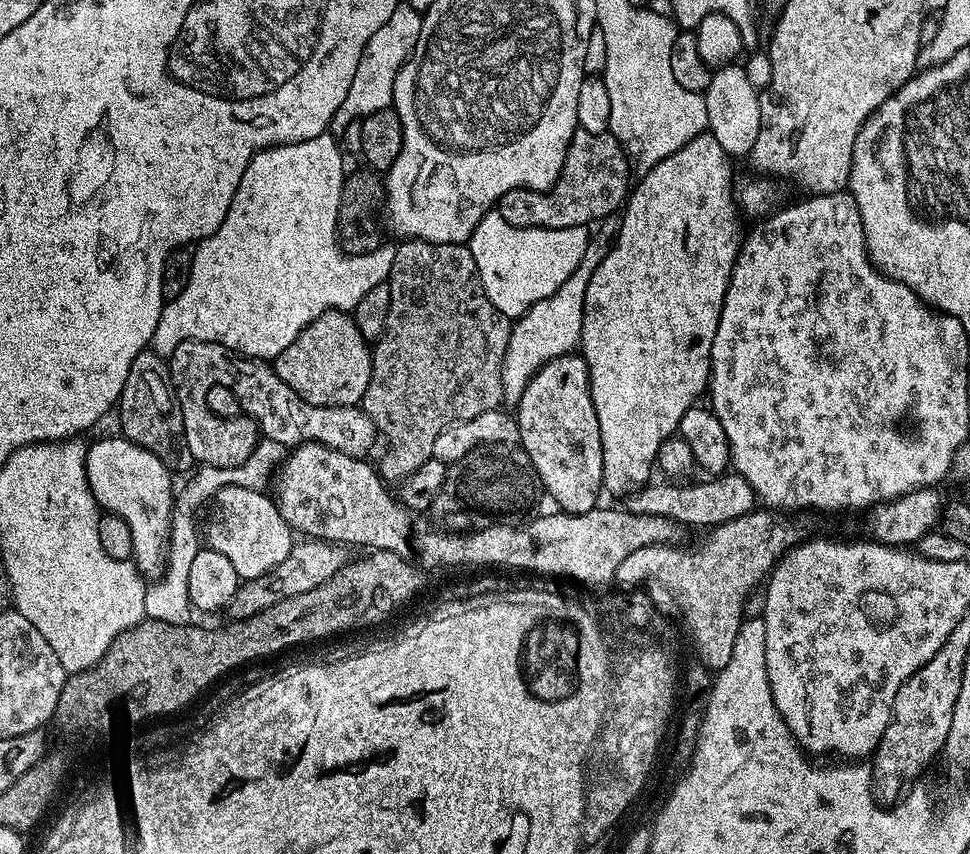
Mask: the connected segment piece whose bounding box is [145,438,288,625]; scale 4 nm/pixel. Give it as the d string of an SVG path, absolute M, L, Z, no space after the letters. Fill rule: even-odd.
M261 439L253 454L238 467L220 468L210 465L199 465L192 478L175 493L171 510L170 538L166 551L165 569L158 583L146 590L145 615L152 620L166 622L170 625L186 625L193 621L194 607L189 598L188 576L191 565L200 549L200 532L198 522L194 520L194 509L199 504L204 505L215 496L217 490L228 485L242 486L243 488L263 491L267 482L273 479L274 468L283 463L288 454L287 447L280 442ZM154 586L154 587L152 587Z

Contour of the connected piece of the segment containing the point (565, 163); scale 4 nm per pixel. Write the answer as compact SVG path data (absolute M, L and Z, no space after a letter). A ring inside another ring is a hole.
M577 130L572 140L574 146L568 147L566 158L560 163L552 182L535 191L539 196L539 215L542 216L538 228L585 227L592 221L595 223L613 215L627 199L630 184L624 181L622 174L626 156L611 135Z

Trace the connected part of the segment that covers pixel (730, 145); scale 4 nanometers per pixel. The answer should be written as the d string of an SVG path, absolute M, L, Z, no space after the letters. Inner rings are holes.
M729 62L711 73L703 92L706 102L708 132L729 157L751 155L761 129L761 97L748 80L743 65Z

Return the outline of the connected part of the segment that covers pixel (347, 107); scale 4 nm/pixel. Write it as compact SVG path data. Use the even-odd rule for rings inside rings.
M401 2L394 10L394 14L390 14L386 26L382 26L382 30L377 30L374 38L366 42L362 62L358 62L358 70L354 70L354 82L350 82L350 94L346 94L342 106L338 106L332 119L333 133L341 134L350 122L362 121L375 111L392 108L394 78L398 78L398 70L411 56L423 25L421 13L412 9L407 2Z

